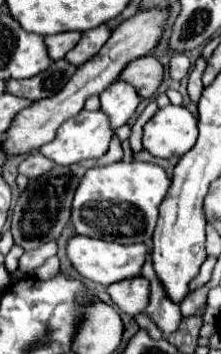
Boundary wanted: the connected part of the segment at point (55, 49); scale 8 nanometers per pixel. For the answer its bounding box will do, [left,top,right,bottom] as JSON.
[44,31,80,59]

